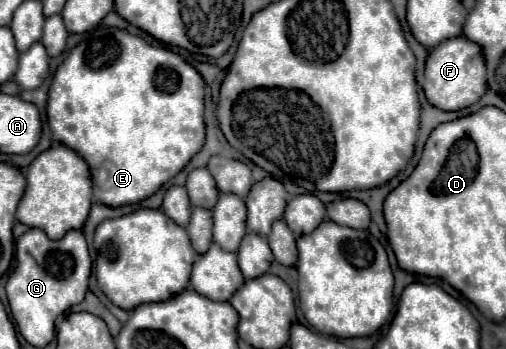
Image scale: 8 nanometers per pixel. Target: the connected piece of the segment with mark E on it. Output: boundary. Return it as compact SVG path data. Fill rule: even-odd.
M98 26L58 66L48 92L48 126L54 140L80 154L92 172L94 198L118 208L138 204L174 178L206 140L204 128L204 80L182 56L156 48L140 36L120 28Z

